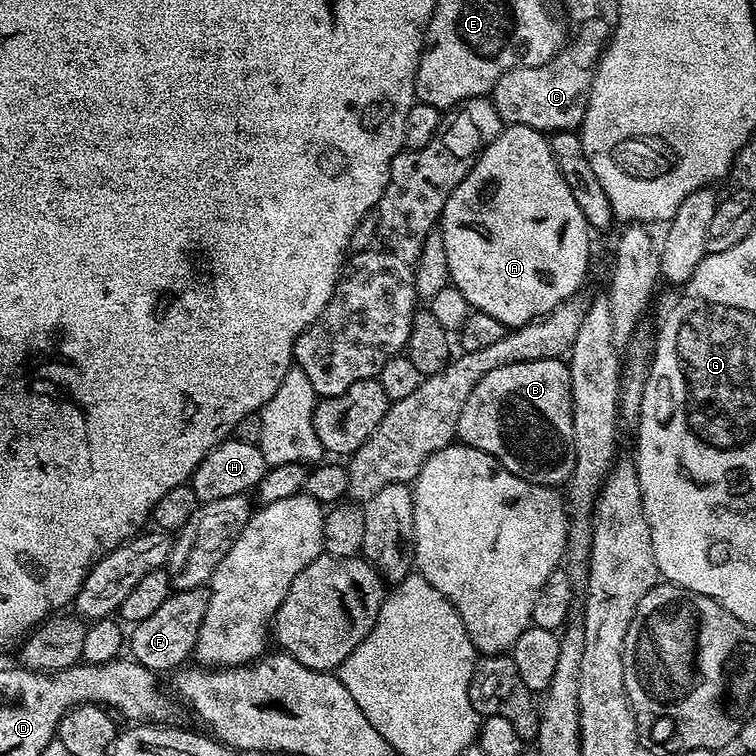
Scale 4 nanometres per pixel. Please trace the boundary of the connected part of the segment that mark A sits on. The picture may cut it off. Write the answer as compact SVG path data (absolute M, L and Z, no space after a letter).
M514 124L505 127L500 135L484 145L466 178L462 178L462 182L458 182L458 186L450 194L444 207L444 214L438 221L438 228L444 233L446 242L446 262L450 266L451 287L460 291L462 298L466 298L471 308L490 314L490 318L498 318L498 322L502 322L508 330L520 328L523 324L529 324L531 320L539 320L546 313L553 312L559 304L572 299L581 291L580 287L588 276L588 255L592 252L593 233L586 218L582 218L582 210L578 210L578 202L574 202L574 194L570 194L570 186L566 186L566 178L562 178L558 170L558 162L554 162L554 154L548 145L548 136L530 126Z

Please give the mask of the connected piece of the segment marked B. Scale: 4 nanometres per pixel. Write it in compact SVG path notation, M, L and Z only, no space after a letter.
M538 359L535 362L511 363L510 366L502 366L497 370L492 370L482 378L475 388L484 388L484 392L470 392L470 397L466 398L466 403L462 408L461 416L484 416L484 412L496 412L496 436L500 436L500 448L508 452L508 467L512 476L520 477L524 481L535 484L540 480L540 485L552 487L552 480L556 480L556 488L565 485L572 476L574 458L574 428L573 428L573 402L572 387L570 386L570 374L567 363L563 359Z

